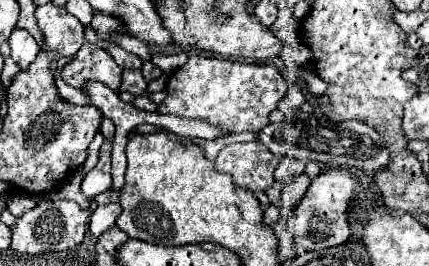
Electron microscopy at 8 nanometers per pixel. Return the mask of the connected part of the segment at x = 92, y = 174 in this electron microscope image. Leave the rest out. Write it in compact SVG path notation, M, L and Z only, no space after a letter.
M109 141L103 143L97 165L85 175L81 183L81 191L87 197L95 199L99 193L107 191L107 187L111 187L111 143Z

